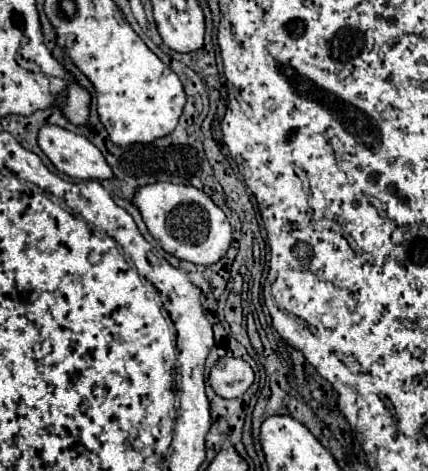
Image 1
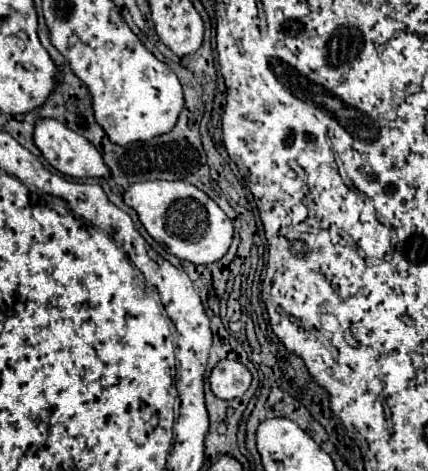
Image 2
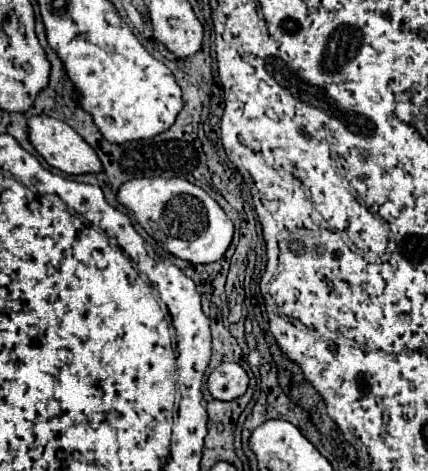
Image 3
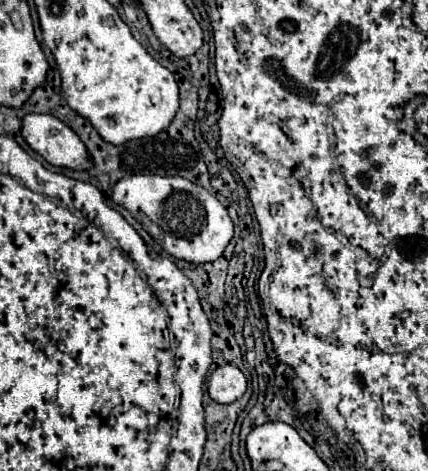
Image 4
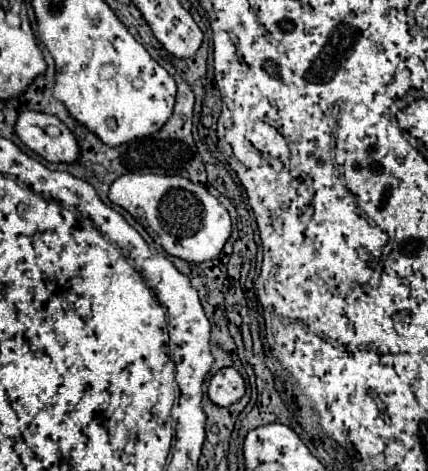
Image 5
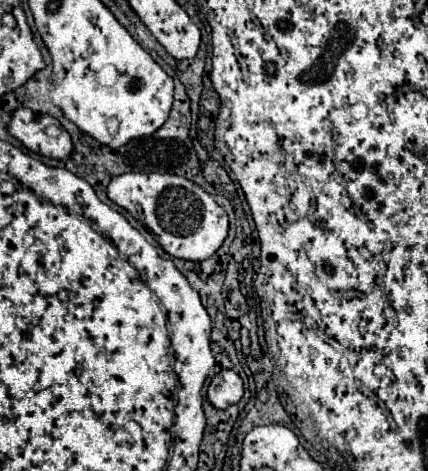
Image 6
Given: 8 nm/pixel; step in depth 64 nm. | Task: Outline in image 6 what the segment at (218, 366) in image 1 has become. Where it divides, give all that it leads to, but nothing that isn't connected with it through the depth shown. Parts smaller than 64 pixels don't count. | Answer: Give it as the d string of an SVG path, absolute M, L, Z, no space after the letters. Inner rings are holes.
M234 370L218 372L208 386L208 400L214 408L220 408L220 410L240 402L242 394L244 394L242 378Z

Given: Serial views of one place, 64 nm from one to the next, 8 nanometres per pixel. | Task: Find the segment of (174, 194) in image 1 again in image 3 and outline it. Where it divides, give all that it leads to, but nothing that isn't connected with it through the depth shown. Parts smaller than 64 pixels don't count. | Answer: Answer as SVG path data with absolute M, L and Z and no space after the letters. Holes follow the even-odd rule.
M136 178L136 180L130 180L124 186L120 186L118 202L134 212L138 224L152 238L162 242L162 248L166 252L170 252L182 260L188 260L192 264L210 264L210 262L220 260L232 242L234 224L224 214L224 210L202 188L190 184L184 178Z

